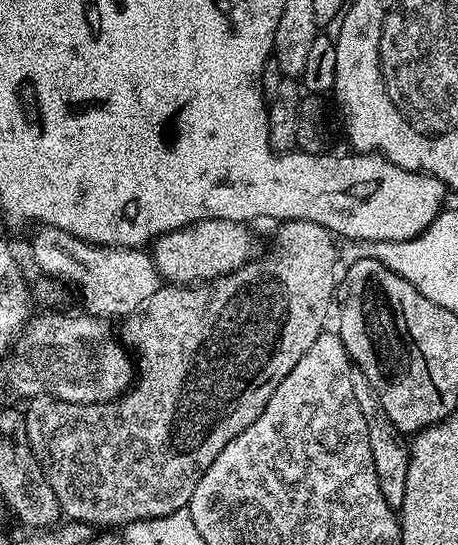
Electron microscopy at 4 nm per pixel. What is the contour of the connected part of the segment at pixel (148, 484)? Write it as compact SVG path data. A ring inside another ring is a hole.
M289 219L278 227L275 244L264 259L252 258L245 266L210 283L161 285L138 311L122 320L126 342L143 354L143 368L138 368L133 386L117 401L66 403L50 397L30 400L31 408L26 409L24 421L29 445L68 520L90 523L95 529L119 529L128 523L184 510L193 489L197 489L197 481L201 481L221 449L257 421L277 385L309 353L309 345L324 334L323 322L337 295L336 236L304 219Z

